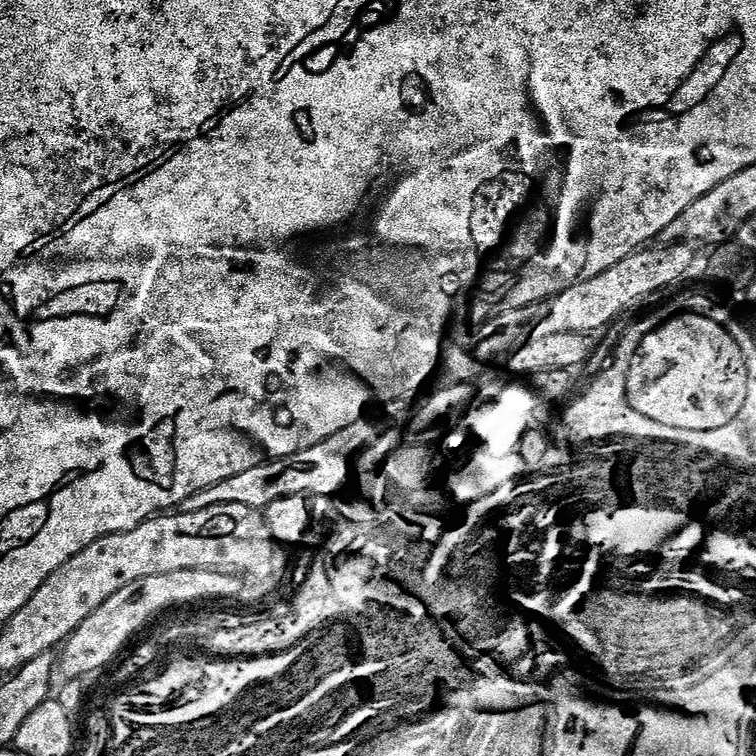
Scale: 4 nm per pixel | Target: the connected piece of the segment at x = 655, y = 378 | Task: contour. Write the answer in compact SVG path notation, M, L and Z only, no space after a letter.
M679 314L642 338L628 371L628 401L634 406L634 410L646 414L646 418L654 418L654 422L662 422L662 426L678 426L678 430L718 430L718 426L726 426L726 422L734 422L734 418L738 418L742 410L742 402L746 402L750 375L738 342L735 341L731 331L727 327L724 329L718 320L705 314Z

